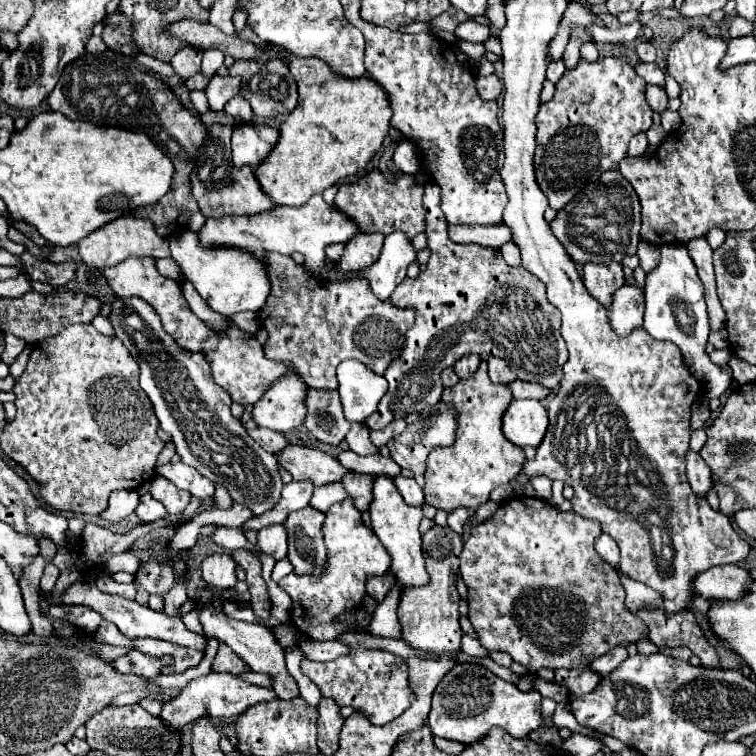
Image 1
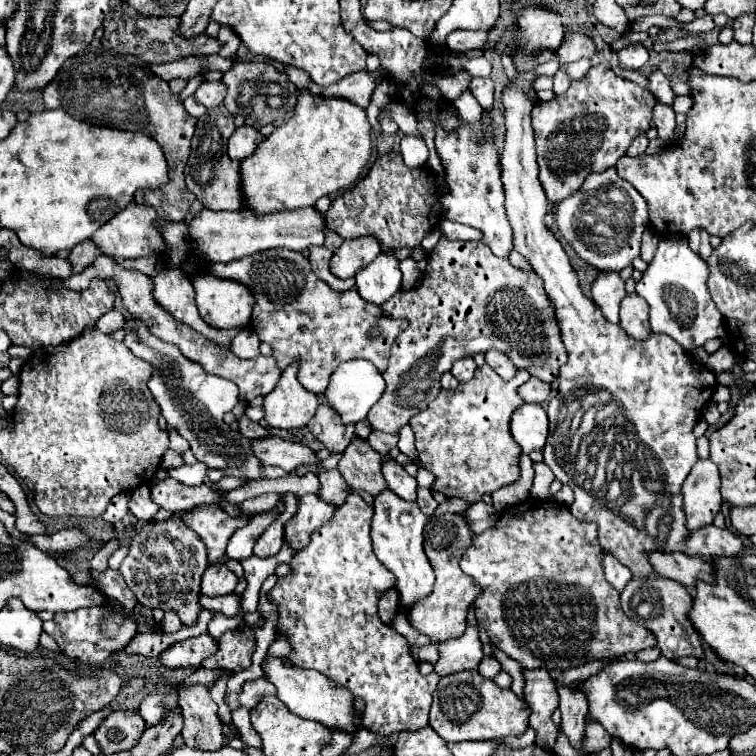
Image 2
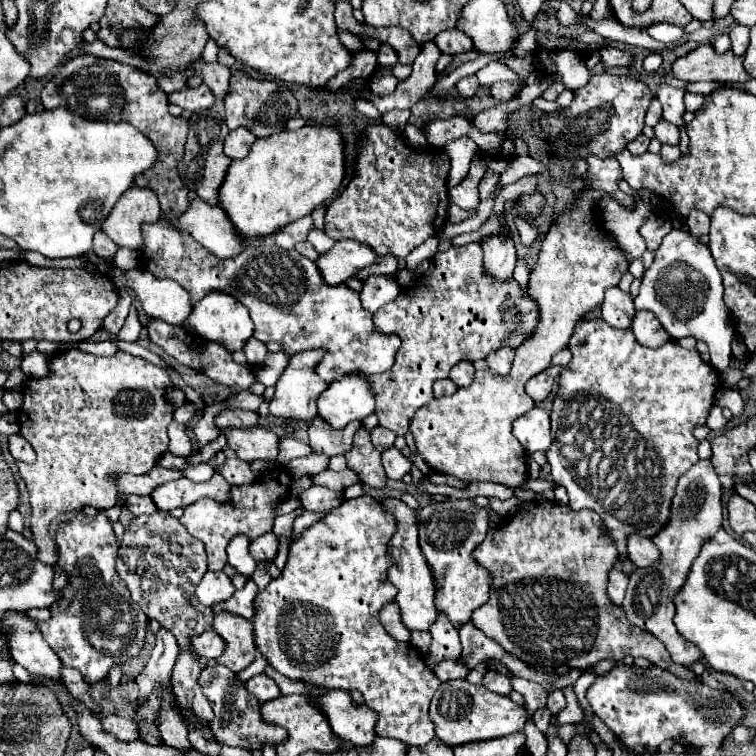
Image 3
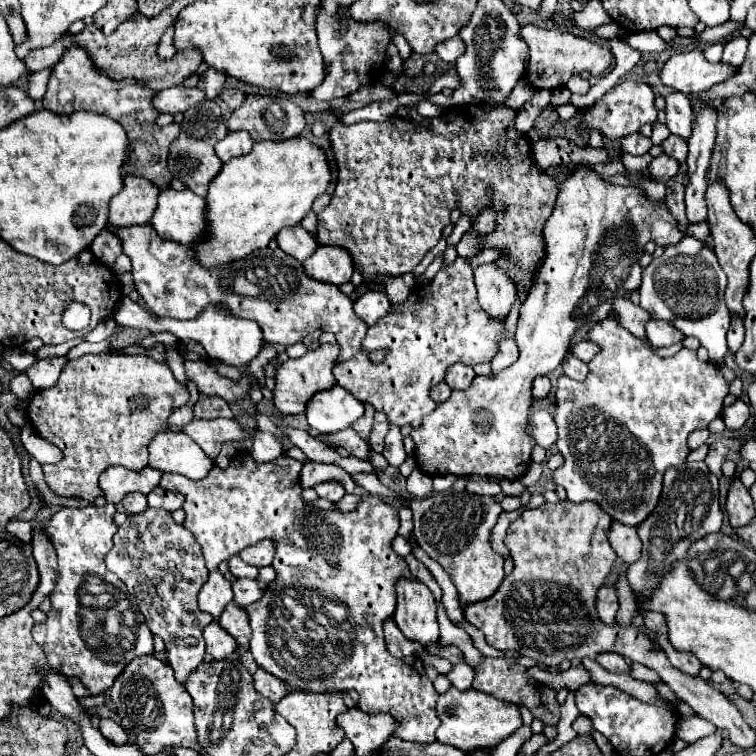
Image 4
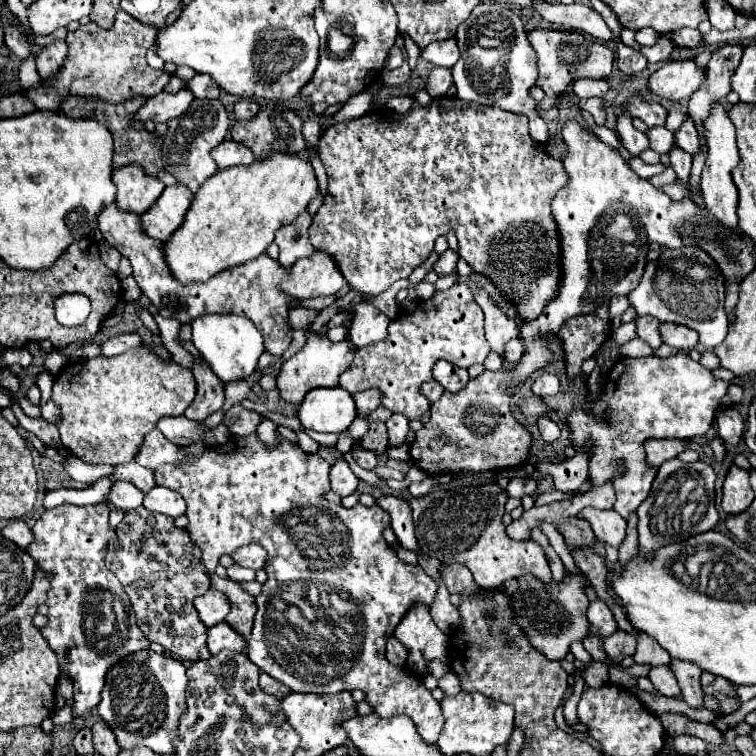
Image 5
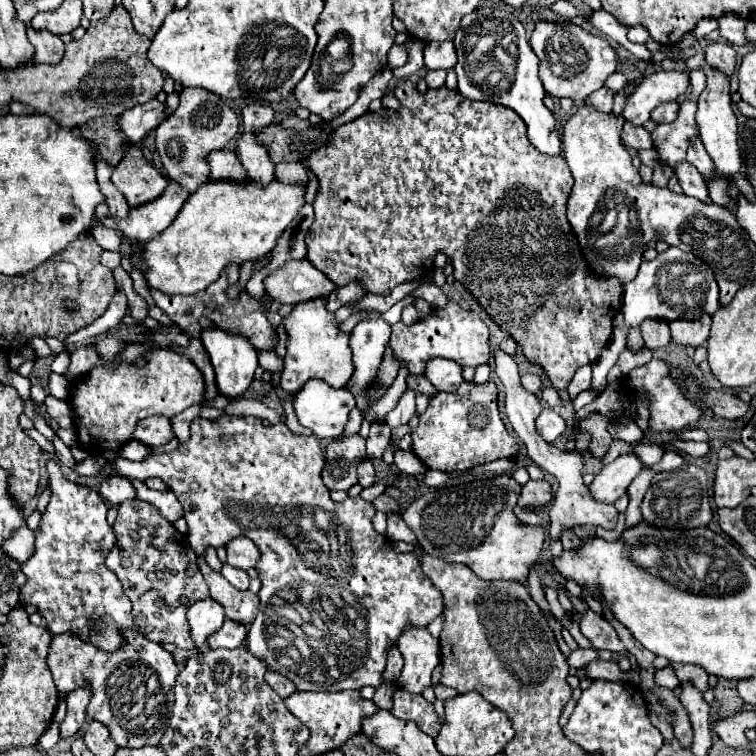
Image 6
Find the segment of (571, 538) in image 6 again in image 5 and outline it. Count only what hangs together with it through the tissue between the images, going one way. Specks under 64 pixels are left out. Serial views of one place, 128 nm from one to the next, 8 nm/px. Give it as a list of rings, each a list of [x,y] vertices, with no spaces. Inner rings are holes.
[[[576,548],[576,550],[570,550],[570,554],[572,554],[576,566],[584,572],[586,582],[594,588],[596,596],[598,596],[600,600],[604,600],[604,604],[608,604],[608,608],[612,610],[618,628],[624,630],[624,632],[628,632],[628,634],[632,634],[632,636],[636,638],[636,636],[638,636],[636,630],[634,630],[632,624],[626,620],[626,616],[624,616],[622,608],[618,606],[618,602],[608,594],[608,584],[606,584],[606,574],[608,574],[608,570],[606,570],[604,558],[602,558],[596,550],[592,550],[592,548]]]

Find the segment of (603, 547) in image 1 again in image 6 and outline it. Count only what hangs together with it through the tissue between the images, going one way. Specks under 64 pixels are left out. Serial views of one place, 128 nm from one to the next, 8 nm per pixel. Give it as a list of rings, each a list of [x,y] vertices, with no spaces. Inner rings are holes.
[[[588,610],[582,616],[580,632],[590,640],[592,648],[596,648],[596,650],[612,650],[612,652],[620,652],[620,654],[628,652],[624,648],[624,644],[620,642],[616,630],[600,614],[596,614],[592,610]]]

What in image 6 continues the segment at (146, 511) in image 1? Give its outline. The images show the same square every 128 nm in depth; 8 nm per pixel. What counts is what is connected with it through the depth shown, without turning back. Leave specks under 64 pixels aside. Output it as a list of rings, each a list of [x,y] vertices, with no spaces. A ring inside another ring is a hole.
[[[106,478],[100,486],[100,496],[112,504],[112,506],[118,506],[122,504],[124,500],[132,500],[136,498],[136,490],[132,484],[128,484],[128,480],[124,478]]]

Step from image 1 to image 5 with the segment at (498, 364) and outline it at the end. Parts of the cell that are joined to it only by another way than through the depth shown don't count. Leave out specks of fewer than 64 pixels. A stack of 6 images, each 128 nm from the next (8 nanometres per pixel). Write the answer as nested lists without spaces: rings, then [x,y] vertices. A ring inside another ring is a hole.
[[[514,338],[514,340],[510,340],[508,344],[506,344],[506,360],[510,360],[510,362],[518,362],[520,358],[522,358],[522,352],[524,352],[524,348],[522,348],[522,342],[518,340],[518,338]]]

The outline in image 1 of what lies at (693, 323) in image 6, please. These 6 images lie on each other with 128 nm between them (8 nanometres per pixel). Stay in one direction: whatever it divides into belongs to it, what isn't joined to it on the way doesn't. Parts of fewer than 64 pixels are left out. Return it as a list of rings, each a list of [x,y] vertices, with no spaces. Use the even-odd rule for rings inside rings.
[[[624,284],[616,294],[612,308],[608,310],[608,318],[612,328],[620,336],[628,336],[632,330],[642,326],[644,316],[644,292],[638,286]]]

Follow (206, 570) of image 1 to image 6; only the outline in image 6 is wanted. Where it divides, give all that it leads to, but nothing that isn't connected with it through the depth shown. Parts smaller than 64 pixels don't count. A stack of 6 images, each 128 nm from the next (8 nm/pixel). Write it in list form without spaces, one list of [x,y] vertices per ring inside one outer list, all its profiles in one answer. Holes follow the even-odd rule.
[[[212,598],[200,600],[188,608],[186,618],[190,624],[190,636],[194,644],[200,648],[206,644],[206,638],[212,632],[220,630],[220,624],[224,622],[224,608],[220,608],[220,604]]]

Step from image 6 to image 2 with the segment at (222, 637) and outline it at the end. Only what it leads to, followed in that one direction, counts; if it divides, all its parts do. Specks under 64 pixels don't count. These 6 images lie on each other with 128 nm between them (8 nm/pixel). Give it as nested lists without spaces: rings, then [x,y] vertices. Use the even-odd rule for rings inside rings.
[[[210,634],[188,638],[166,648],[158,658],[166,668],[198,668],[206,656],[216,652],[216,640]]]

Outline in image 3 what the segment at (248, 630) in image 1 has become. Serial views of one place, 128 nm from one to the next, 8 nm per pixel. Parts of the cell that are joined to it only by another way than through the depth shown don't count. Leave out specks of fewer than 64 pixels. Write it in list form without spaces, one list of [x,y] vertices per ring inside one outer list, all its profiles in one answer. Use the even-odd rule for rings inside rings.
[[[328,690],[324,696],[312,696],[312,700],[324,710],[334,734],[342,740],[350,740],[356,746],[370,746],[376,738],[376,712],[366,704],[356,704],[346,690]]]

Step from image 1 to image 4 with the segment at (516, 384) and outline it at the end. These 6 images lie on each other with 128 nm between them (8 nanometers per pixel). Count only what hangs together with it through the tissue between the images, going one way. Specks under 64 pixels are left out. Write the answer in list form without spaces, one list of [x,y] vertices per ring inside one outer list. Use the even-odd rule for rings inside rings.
[[[570,356],[570,358],[564,362],[564,374],[580,382],[580,380],[584,380],[584,378],[588,376],[588,366],[586,366],[582,360]],[[548,376],[536,378],[536,380],[534,380],[534,388],[532,388],[532,396],[534,396],[536,400],[540,400],[540,398],[546,398],[548,392],[550,392],[550,378],[548,378]]]

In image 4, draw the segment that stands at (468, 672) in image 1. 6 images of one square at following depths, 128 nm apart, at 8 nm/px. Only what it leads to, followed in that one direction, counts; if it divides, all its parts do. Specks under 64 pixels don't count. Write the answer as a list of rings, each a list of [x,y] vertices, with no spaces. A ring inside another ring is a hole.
[[[450,688],[448,692],[440,694],[436,710],[438,710],[438,716],[442,720],[440,728],[436,730],[438,742],[450,744],[450,746],[460,748],[464,752],[490,750],[522,726],[520,710],[516,704],[508,704],[504,700],[498,700],[490,694],[484,694],[484,692],[474,690],[474,688],[470,688],[466,692]]]

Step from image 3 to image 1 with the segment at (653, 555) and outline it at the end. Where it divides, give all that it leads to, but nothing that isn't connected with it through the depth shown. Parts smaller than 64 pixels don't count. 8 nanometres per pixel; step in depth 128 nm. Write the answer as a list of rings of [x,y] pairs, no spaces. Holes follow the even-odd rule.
[[[726,564],[726,566],[716,566],[700,572],[694,580],[694,592],[696,596],[702,596],[706,600],[738,600],[744,596],[744,590],[752,582],[750,574],[736,566],[736,564]]]

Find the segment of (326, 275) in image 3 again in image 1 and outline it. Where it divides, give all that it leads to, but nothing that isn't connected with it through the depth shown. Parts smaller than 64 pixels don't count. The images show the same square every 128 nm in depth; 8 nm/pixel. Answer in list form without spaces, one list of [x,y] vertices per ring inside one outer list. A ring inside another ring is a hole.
[[[356,234],[346,242],[344,254],[338,260],[340,272],[356,272],[374,264],[382,252],[384,236],[380,234]]]

